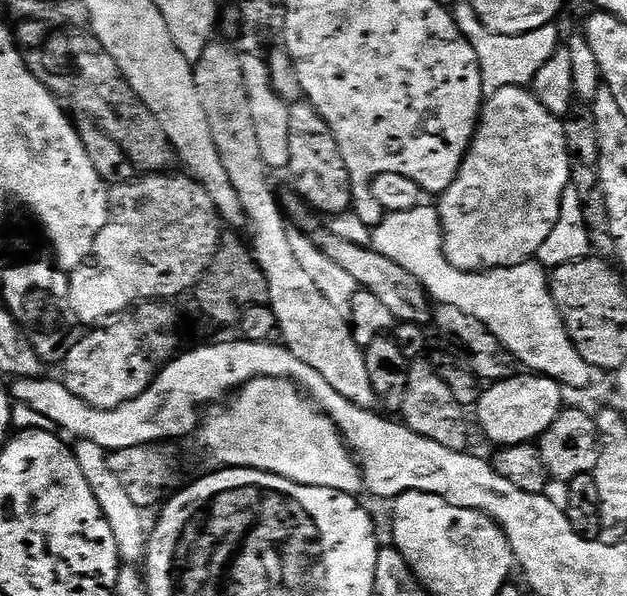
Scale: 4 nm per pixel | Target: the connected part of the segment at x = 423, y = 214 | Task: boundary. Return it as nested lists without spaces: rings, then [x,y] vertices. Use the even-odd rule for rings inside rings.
[[[430,206],[409,214],[387,215],[381,224],[372,228],[372,247],[415,276],[426,287],[431,301],[456,306],[456,310],[464,310],[464,314],[472,314],[472,318],[484,322],[500,338],[511,357],[526,367],[523,369],[551,376],[567,389],[589,386],[592,369],[566,332],[550,293],[547,269],[541,264],[527,262],[481,272],[465,272],[452,266],[442,252],[442,226],[438,223],[437,211]]]

